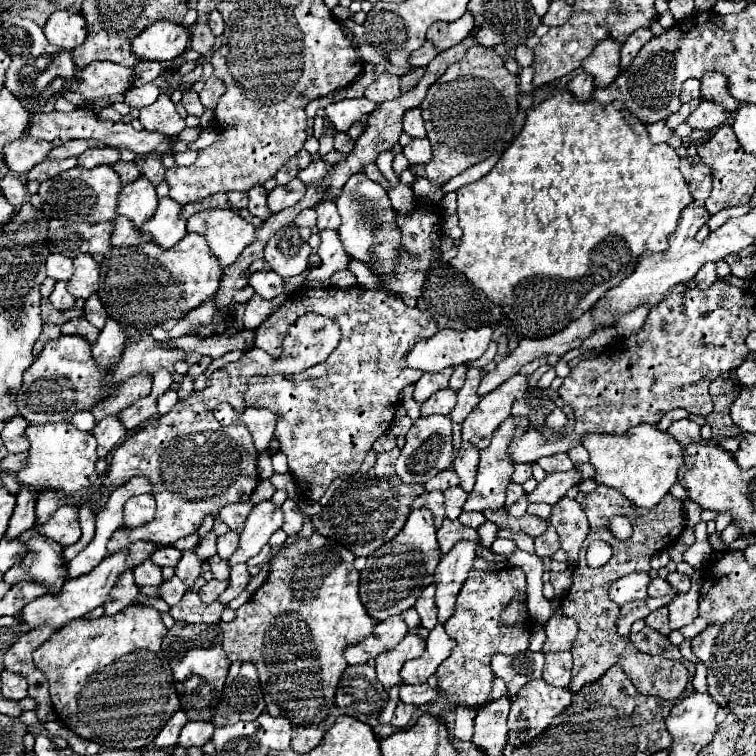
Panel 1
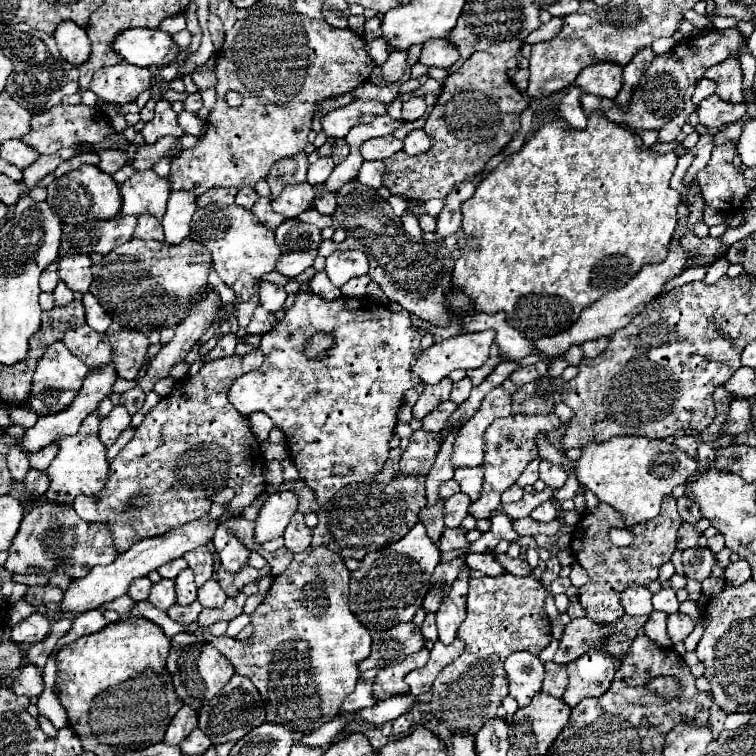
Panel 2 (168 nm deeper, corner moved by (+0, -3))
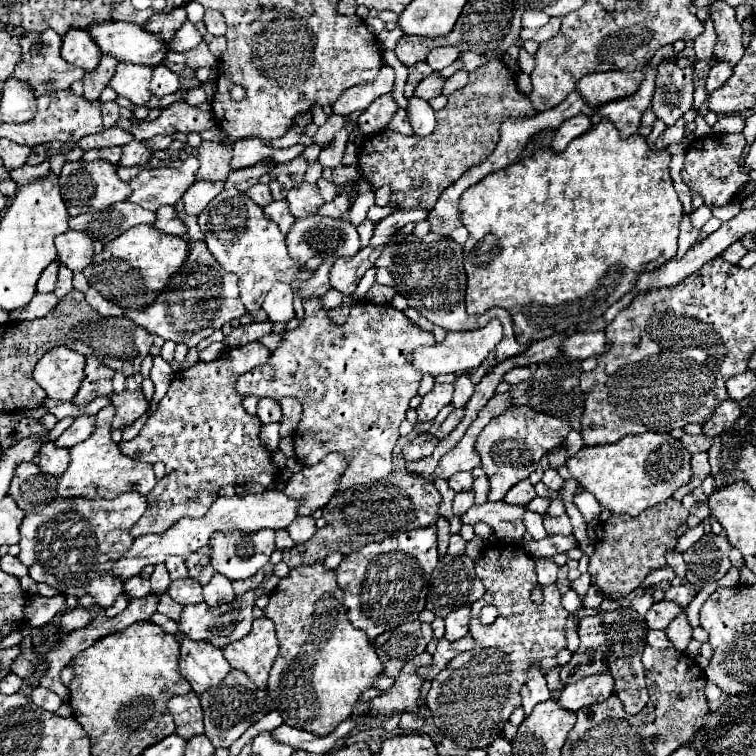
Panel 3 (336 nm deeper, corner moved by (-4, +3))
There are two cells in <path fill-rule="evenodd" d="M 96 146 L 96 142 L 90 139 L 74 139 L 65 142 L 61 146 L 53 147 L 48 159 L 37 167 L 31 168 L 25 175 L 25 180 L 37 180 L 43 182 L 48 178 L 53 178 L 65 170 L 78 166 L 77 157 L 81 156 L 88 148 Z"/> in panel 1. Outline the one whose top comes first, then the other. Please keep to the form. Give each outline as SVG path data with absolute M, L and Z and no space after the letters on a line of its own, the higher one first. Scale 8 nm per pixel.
M74 139L65 142L61 146L53 147L48 159L77 158L87 151L88 148L96 146L96 142L90 139Z
M77 158L66 159L46 159L41 164L37 164L37 167L31 168L25 175L25 180L37 180L37 182L43 182L48 178L53 178L65 170L78 166Z

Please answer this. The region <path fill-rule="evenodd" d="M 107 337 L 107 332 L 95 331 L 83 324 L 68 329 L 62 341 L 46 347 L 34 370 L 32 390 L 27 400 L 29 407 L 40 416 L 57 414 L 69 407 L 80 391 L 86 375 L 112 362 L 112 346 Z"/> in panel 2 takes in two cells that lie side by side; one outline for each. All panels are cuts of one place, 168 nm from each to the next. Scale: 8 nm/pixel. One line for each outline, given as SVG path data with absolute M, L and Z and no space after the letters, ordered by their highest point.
M83 324L68 329L62 342L92 372L112 362L112 346L107 337L107 332L95 331Z
M62 341L49 345L34 370L32 390L27 404L40 416L53 415L63 411L69 407L73 398L76 398L89 372L89 367L85 366L85 363L76 355L73 355Z

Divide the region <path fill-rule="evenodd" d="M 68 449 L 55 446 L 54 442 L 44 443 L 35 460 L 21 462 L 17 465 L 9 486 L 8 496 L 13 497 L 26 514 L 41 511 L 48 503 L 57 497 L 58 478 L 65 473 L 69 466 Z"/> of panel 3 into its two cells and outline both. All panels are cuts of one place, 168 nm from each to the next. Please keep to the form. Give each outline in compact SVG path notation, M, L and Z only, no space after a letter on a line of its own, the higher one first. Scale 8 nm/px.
M54 442L44 443L35 458L36 465L44 474L59 478L69 466L68 449L55 446Z
M35 460L17 465L9 486L8 496L13 497L26 514L41 511L57 497L58 478L44 474Z

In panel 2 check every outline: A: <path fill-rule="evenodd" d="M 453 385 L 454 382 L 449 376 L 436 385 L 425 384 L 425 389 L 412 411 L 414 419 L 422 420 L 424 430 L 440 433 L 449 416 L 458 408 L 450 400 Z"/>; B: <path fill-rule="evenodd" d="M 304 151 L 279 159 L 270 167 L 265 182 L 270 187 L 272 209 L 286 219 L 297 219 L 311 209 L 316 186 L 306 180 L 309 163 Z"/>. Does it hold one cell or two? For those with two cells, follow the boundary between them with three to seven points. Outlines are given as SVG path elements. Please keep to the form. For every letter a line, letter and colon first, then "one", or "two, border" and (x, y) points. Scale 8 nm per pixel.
A: two, border (450, 400), (441, 402), (422, 420)
B: two, border (306, 180), (289, 184), (272, 200)

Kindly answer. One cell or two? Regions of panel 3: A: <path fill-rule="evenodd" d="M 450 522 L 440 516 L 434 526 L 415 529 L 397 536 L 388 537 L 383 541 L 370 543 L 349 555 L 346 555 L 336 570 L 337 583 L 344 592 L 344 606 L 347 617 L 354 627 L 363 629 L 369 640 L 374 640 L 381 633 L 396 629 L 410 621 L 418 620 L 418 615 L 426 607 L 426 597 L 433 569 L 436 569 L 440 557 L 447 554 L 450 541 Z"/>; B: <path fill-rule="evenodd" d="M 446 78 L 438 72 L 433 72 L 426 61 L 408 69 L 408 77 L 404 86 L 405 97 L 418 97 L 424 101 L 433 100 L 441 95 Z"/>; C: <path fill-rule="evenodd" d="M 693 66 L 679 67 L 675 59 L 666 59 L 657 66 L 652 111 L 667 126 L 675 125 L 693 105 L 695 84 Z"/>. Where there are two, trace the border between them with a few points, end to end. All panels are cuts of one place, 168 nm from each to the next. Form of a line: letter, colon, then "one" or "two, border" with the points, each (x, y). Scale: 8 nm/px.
A: two, border (434, 526), (437, 555), (439, 557)
B: two, border (433, 72), (426, 75), (416, 85), (412, 92), (414, 95)
C: one

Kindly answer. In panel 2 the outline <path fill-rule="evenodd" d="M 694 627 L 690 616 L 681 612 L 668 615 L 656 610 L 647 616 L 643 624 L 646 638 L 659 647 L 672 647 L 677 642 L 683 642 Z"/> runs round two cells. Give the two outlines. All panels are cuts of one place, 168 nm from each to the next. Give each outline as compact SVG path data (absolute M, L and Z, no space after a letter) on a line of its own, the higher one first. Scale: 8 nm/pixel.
M654 610L647 616L646 622L643 624L643 629L645 629L644 635L646 638L651 639L651 641L656 643L659 647L674 646L673 641L671 641L667 635L667 619L668 614L663 613L663 611Z
M681 612L668 615L666 628L667 635L673 643L683 642L687 638L691 631L693 631L695 624L691 620L691 617L684 615Z

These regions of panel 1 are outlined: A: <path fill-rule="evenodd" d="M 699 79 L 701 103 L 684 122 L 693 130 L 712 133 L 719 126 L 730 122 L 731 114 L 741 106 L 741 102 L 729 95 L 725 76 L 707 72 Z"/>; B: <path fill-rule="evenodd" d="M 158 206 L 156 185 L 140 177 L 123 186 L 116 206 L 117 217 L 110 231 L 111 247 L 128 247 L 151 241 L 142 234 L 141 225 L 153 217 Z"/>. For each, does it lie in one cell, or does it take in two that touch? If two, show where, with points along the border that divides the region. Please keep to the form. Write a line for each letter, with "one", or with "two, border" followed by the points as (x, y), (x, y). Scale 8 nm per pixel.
A: two, border (702, 99), (717, 103), (731, 113)
B: two, border (118, 215), (124, 215), (139, 229)

